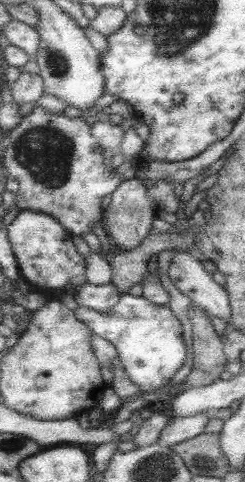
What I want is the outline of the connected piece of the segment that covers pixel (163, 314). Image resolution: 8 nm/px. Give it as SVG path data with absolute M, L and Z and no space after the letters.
M124 293L120 296L120 301L111 312L104 314L79 306L73 312L76 318L83 322L96 336L108 340L116 347L118 358L131 378L131 381L141 388L141 393L156 391L167 385L176 371L181 368L186 358L186 344L182 339L182 327L178 318L166 305L153 304L151 301L141 296L132 296L130 293Z

